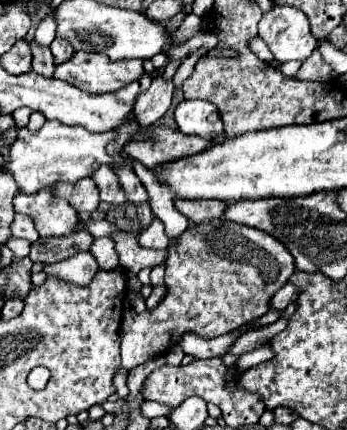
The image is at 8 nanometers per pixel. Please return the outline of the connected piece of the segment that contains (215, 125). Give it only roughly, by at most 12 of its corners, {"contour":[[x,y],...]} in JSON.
{"contour":[[183,99],[175,107],[179,131],[213,139],[223,133],[209,101]]}

